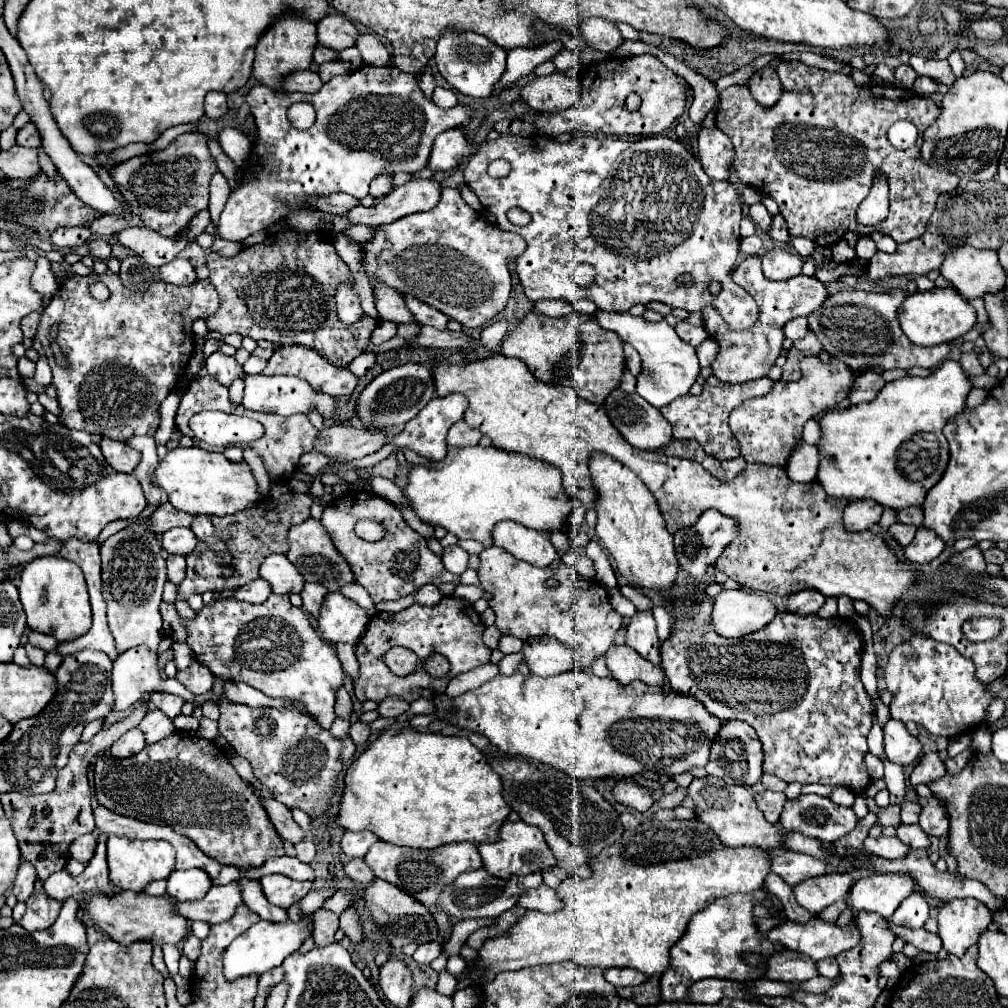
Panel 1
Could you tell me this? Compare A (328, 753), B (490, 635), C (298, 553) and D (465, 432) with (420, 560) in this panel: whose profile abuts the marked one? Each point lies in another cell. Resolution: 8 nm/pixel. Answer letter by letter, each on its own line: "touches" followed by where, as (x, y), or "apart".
A: apart
B: apart
C: touches (338, 550)
D: apart

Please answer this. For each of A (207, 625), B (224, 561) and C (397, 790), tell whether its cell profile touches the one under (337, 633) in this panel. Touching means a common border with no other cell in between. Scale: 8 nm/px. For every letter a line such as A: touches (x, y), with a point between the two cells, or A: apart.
A: touches (324, 639)
B: apart
C: apart

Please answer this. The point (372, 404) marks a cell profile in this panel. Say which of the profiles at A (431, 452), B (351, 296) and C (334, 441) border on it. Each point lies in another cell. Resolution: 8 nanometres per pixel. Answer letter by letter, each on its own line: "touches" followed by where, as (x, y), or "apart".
A: touches (417, 413)
B: apart
C: touches (370, 428)

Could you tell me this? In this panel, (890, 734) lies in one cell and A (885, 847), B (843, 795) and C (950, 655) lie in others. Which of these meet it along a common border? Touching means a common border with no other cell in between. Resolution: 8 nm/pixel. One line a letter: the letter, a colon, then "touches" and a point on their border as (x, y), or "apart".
A: apart
B: apart
C: touches (898, 720)

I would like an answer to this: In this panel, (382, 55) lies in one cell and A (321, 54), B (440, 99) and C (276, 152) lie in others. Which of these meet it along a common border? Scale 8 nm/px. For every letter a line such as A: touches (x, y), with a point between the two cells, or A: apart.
A: apart
B: apart
C: touches (377, 66)

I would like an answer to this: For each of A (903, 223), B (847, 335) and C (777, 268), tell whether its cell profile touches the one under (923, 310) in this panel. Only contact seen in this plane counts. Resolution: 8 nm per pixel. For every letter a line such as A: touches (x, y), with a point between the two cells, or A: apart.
A: apart
B: touches (907, 336)
C: apart

